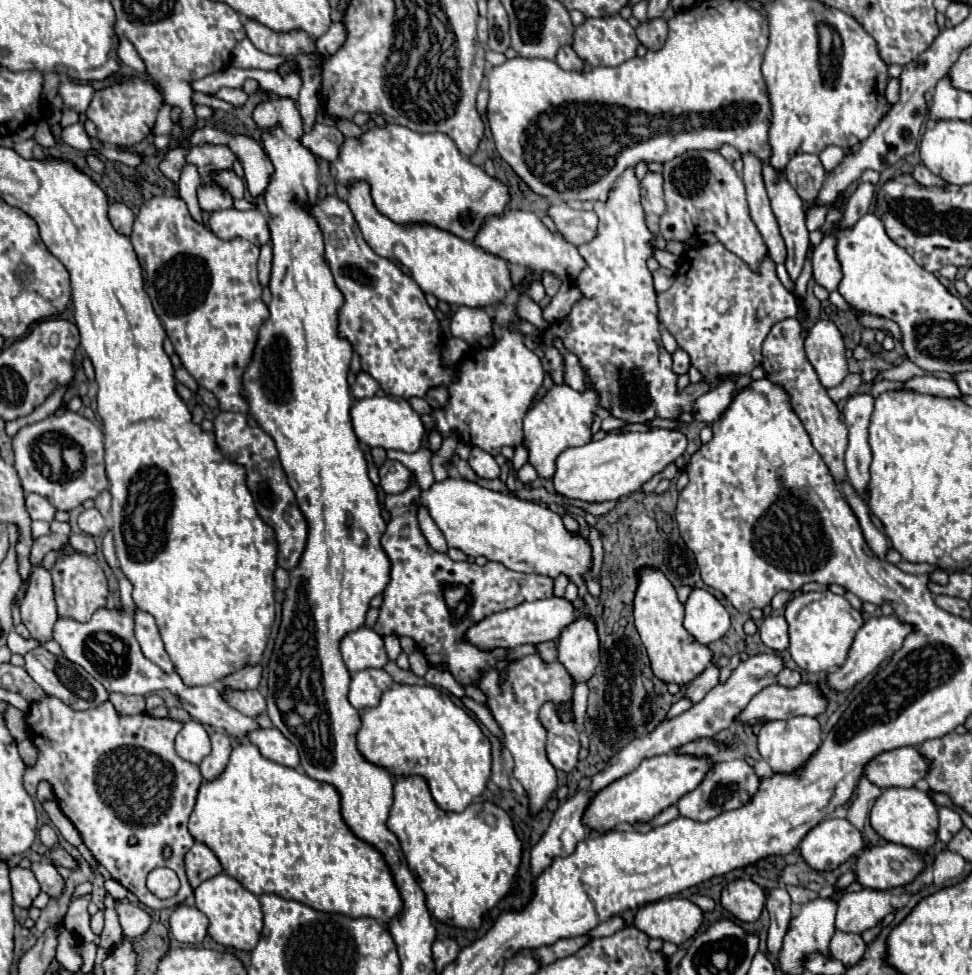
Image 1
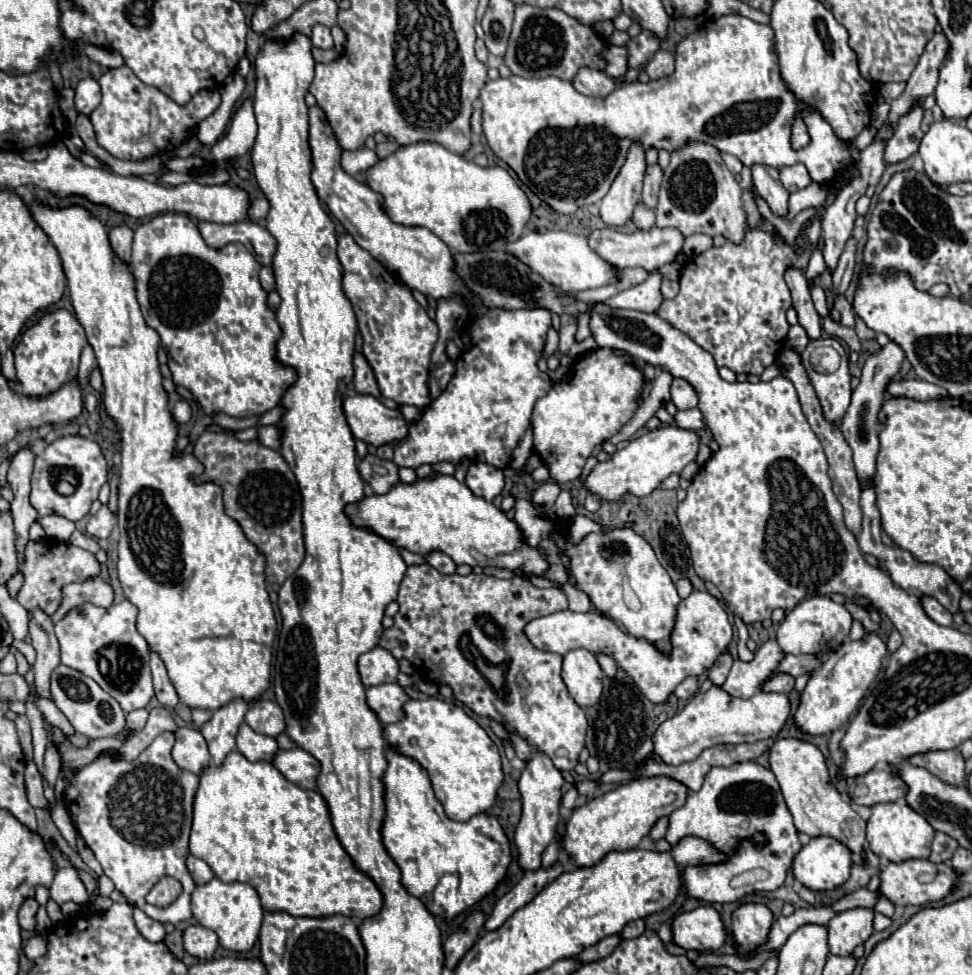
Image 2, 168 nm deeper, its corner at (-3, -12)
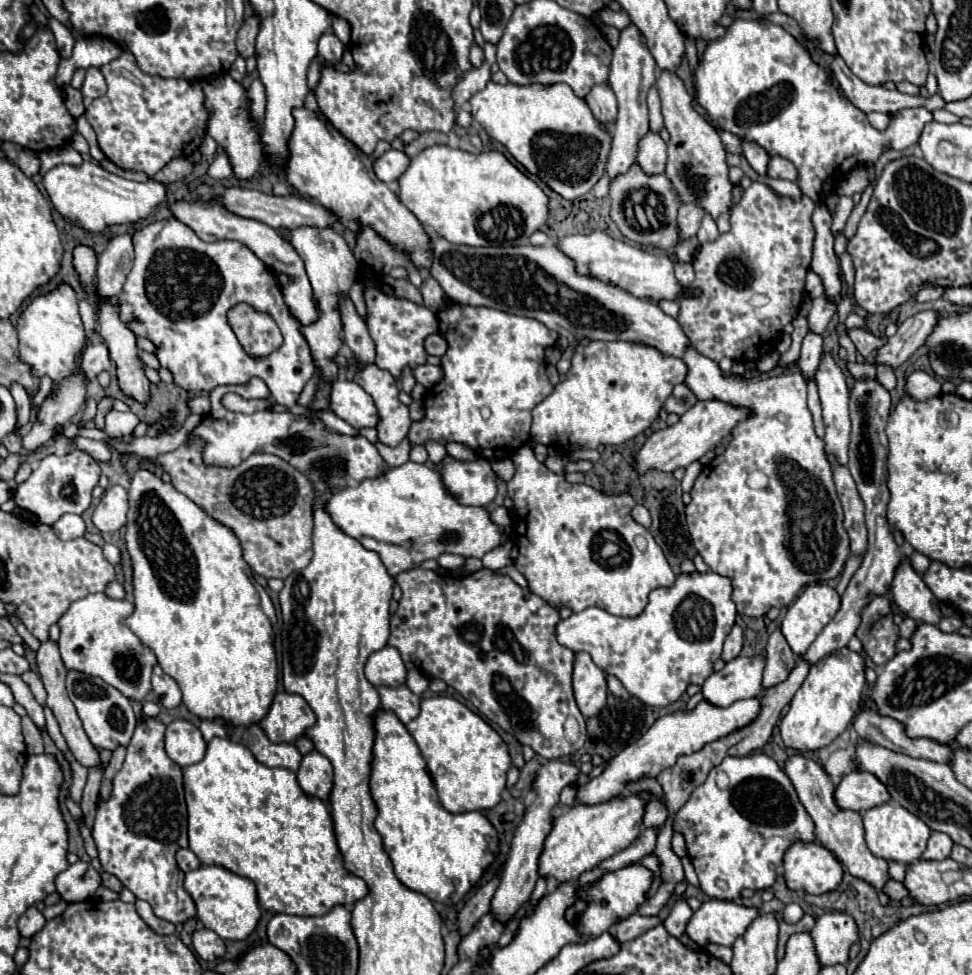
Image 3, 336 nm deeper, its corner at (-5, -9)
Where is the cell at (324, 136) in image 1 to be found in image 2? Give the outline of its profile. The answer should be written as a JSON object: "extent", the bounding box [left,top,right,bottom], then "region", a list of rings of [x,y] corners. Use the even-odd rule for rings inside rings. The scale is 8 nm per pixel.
{"extent":[341,149,379,179],"region":[[[357,149],[357,151],[341,151],[341,167],[345,173],[349,173],[355,179],[361,179],[361,173],[375,165],[379,157],[371,149]]]}

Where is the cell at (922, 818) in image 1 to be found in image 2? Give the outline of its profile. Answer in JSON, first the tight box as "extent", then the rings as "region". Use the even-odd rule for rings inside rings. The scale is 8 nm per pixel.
{"extent":[867,801,935,863],"region":[[[903,801],[879,803],[879,805],[873,805],[871,809],[873,809],[873,815],[867,821],[867,841],[875,855],[887,857],[893,863],[907,861],[907,859],[929,859],[935,829],[929,825],[925,817],[921,817],[915,809],[911,809]]]}

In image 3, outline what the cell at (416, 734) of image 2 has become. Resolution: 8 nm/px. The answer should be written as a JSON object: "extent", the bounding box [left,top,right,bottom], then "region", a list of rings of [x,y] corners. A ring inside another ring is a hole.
{"extent":[407,696,511,812],"region":[[[431,696],[421,700],[421,712],[407,724],[409,734],[415,738],[423,758],[427,762],[429,774],[437,784],[437,794],[447,812],[471,812],[471,810],[489,810],[499,804],[501,792],[505,788],[507,772],[511,768],[511,758],[503,738],[475,712],[451,696]]]}

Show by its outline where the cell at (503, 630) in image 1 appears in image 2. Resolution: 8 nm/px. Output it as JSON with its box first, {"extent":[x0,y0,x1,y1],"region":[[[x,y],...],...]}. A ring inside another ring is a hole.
{"extent":[523,591,733,703],"region":[[[693,591],[687,599],[679,603],[675,633],[671,635],[671,641],[673,641],[671,655],[659,653],[649,641],[627,635],[611,619],[597,615],[595,611],[589,611],[589,613],[559,611],[545,617],[537,617],[525,625],[523,633],[533,643],[533,647],[541,651],[551,651],[557,655],[565,655],[567,651],[577,647],[585,647],[593,653],[605,651],[635,681],[635,685],[645,693],[645,697],[655,703],[663,703],[667,695],[673,693],[673,689],[685,677],[701,675],[705,669],[709,669],[715,663],[715,659],[727,649],[733,637],[733,629],[729,625],[725,607],[713,595],[703,591]]]}

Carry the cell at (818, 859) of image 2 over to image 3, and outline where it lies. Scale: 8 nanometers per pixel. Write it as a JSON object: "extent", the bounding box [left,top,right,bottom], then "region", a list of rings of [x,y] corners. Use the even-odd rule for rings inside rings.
{"extent":[783,842,843,894],"region":[[[795,842],[783,856],[783,878],[789,890],[825,894],[843,878],[843,866],[819,842]]]}

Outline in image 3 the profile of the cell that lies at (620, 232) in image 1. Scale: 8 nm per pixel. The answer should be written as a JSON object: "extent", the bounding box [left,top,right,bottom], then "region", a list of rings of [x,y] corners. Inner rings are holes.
{"extent":[607,24,657,178],"region":[[[629,24],[621,30],[619,44],[613,50],[613,62],[611,62],[611,76],[609,84],[617,96],[619,102],[619,116],[615,122],[615,128],[611,130],[611,152],[607,158],[607,174],[613,178],[613,174],[621,174],[629,170],[629,166],[635,162],[637,154],[637,138],[649,130],[649,116],[647,116],[647,90],[655,84],[657,72],[655,72],[653,56],[649,54],[649,48],[645,46],[645,38],[639,32],[635,24]]]}

